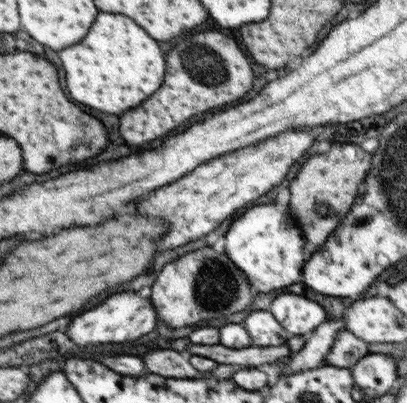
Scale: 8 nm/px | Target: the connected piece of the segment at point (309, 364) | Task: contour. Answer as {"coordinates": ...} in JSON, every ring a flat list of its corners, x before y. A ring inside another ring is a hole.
{"coordinates":[[342,319,322,323,312,333,312,337,306,341,306,345,300,351,292,354,290,363,283,372,279,373,279,377,322,367,323,363,325,365,325,357,330,353,338,331,342,331,342,329,345,329]]}

